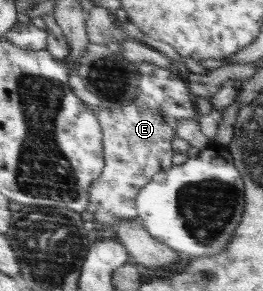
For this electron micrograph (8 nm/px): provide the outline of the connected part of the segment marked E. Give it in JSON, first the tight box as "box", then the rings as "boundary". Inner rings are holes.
{"box":[88,62,198,220],"boundary":[[[134,62],[139,70],[137,80],[137,97],[130,104],[122,108],[101,107],[98,118],[102,124],[102,151],[105,169],[101,176],[93,183],[90,190],[90,210],[88,212],[108,210],[110,214],[116,216],[118,220],[137,219],[137,196],[141,190],[148,185],[152,178],[162,171],[169,170],[174,166],[174,154],[178,151],[172,147],[175,136],[175,128],[182,119],[198,119],[198,98],[190,92],[186,77],[178,76],[167,68],[160,68],[151,62]]]}

